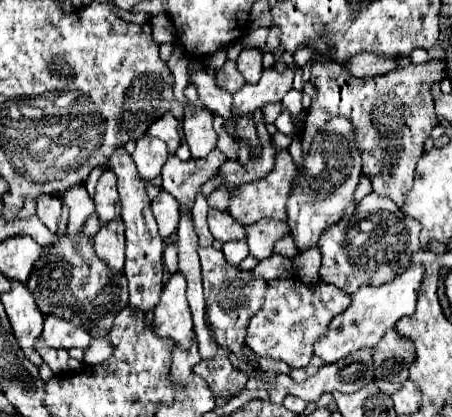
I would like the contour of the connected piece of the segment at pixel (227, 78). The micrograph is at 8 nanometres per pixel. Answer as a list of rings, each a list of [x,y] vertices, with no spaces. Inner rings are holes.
[[[227,60],[217,72],[215,72],[215,84],[219,84],[219,88],[223,88],[223,90],[227,90],[227,92],[237,92],[243,84],[245,84],[245,80],[243,80],[243,76],[237,72],[237,66],[235,66],[235,62],[231,62],[231,60]]]

